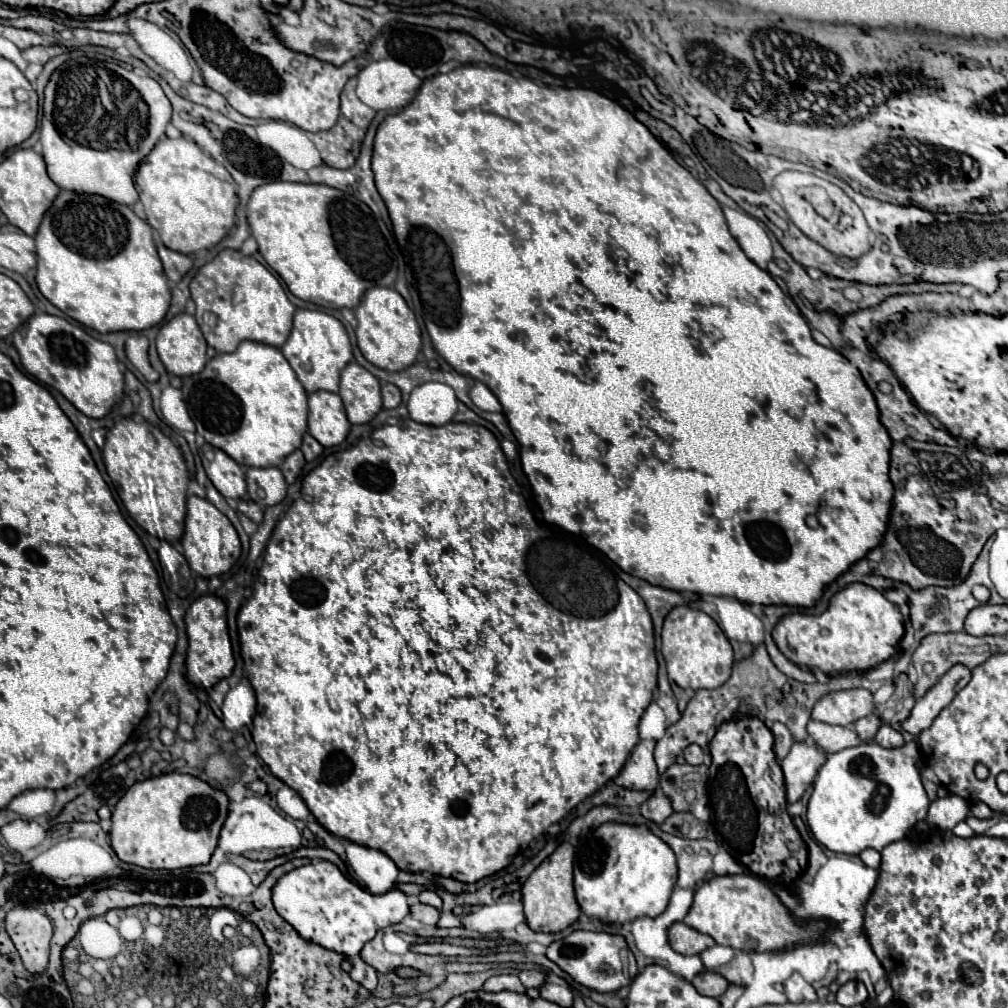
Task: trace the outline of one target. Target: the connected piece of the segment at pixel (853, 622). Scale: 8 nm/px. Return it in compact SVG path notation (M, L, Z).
M862 583L838 591L822 615L792 613L774 627L778 649L800 667L818 667L824 673L868 671L888 661L904 637L904 617L898 605Z

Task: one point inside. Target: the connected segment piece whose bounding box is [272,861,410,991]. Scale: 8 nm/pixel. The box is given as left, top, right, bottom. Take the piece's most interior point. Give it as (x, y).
(325, 908)

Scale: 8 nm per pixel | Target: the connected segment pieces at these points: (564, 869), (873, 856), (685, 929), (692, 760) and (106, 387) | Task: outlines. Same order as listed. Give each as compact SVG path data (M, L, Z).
M562 843L548 859L542 861L538 869L532 871L532 875L522 885L524 915L532 931L544 931L544 933L564 931L580 917L580 907L576 903L572 885L572 859L574 859L574 847L570 843Z
M874 849L862 851L862 853L860 853L860 859L862 859L868 867L872 867L872 869L878 869L878 867L880 867L880 853L874 851Z
M674 923L668 929L668 939L670 939L670 947L680 955L698 955L714 945L714 939L710 935L704 935L688 927L686 923Z
M688 745L684 749L684 759L688 765L700 765L702 763L702 749L698 745Z
M36 313L14 331L14 347L22 367L32 377L60 391L86 417L102 419L124 397L124 375L120 373L114 349L108 343L94 339L72 321Z

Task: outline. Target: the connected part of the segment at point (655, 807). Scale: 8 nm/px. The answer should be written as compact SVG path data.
M652 795L646 803L642 803L640 813L644 819L654 821L654 823L662 823L666 817L672 815L672 805L664 795Z

